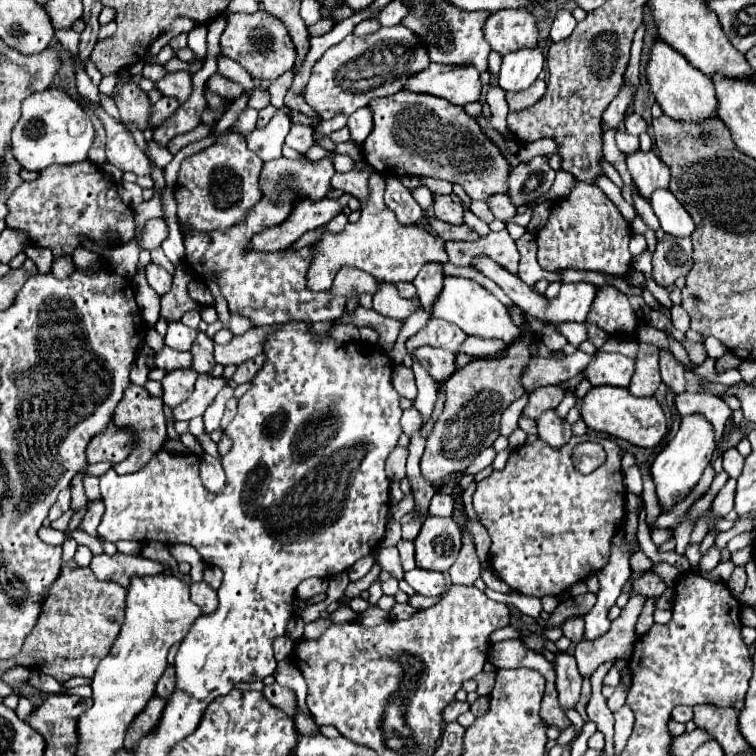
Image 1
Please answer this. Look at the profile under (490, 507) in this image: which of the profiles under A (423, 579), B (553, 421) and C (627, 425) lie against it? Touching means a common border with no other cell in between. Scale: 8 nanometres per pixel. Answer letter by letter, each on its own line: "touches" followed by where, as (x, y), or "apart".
A: apart
B: touches (552, 447)
C: touches (600, 433)

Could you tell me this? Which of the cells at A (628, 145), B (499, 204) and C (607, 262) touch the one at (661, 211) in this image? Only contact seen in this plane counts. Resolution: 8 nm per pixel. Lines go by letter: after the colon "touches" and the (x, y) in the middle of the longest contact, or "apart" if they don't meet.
A: apart
B: apart
C: apart

